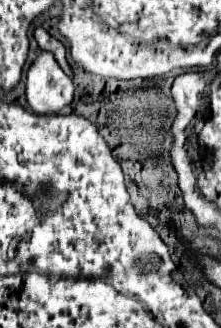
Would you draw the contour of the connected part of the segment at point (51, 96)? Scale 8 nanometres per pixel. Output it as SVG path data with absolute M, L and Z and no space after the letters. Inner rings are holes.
M43 51L27 71L27 103L35 113L51 115L73 101L73 79L63 73L55 57Z

